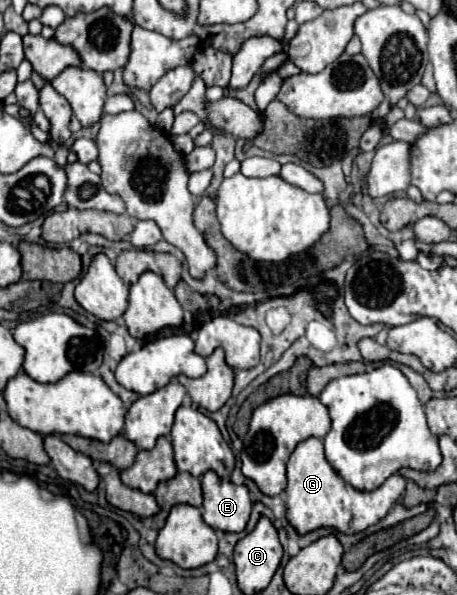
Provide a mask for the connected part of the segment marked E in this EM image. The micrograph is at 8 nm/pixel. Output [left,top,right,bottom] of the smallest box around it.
[201,471,253,533]

